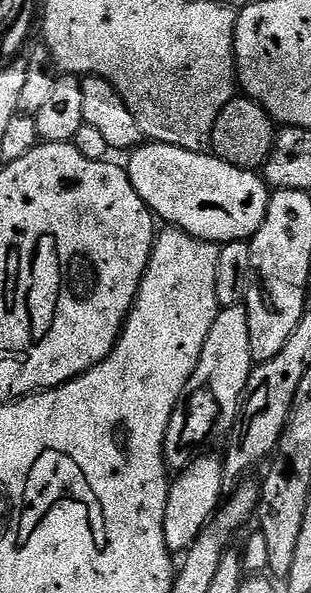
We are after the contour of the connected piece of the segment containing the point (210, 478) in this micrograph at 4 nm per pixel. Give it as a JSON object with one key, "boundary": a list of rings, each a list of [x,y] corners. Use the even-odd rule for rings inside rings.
{"boundary":[[[199,454],[187,467],[177,472],[178,480],[169,484],[164,509],[164,541],[171,553],[185,553],[200,537],[224,499],[222,461],[216,454]]]}

